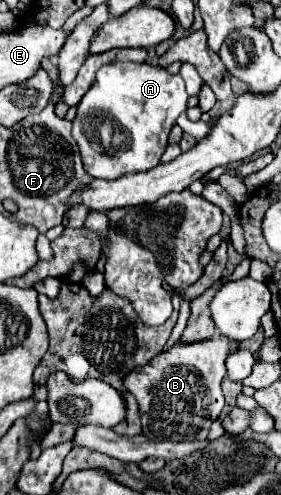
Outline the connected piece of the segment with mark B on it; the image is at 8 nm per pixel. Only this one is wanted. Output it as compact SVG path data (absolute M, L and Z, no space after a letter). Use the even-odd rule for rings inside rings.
M216 336L216 340L198 340L198 344L182 344L178 340L170 350L160 352L144 364L142 368L136 368L128 376L124 376L122 384L124 388L136 398L140 406L142 416L142 434L150 440L172 440L172 442L202 442L208 436L210 424L220 416L224 408L224 396L222 396L222 378L226 376L224 360L232 350L238 350L236 340L226 340L226 336Z

